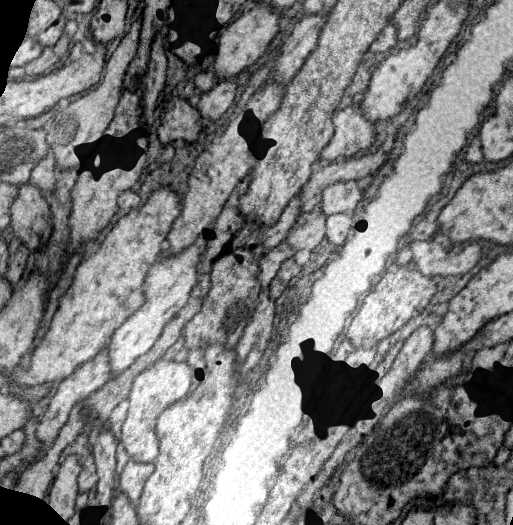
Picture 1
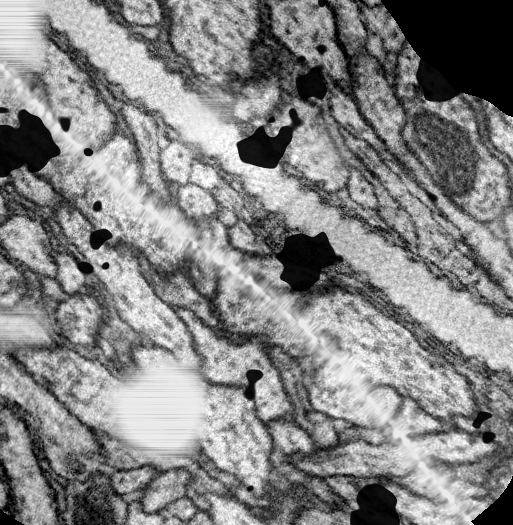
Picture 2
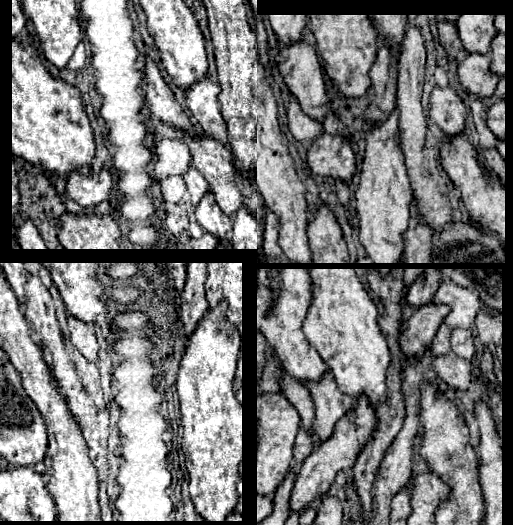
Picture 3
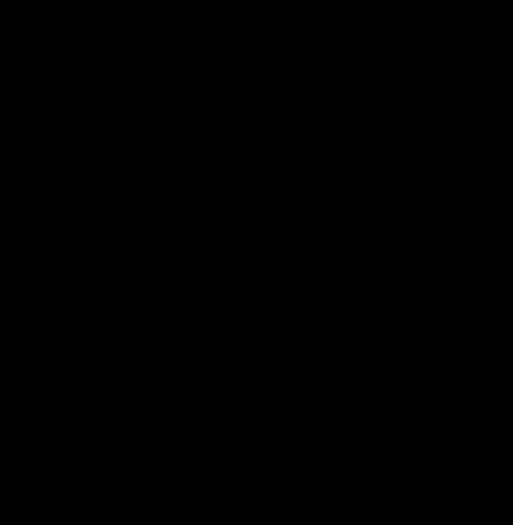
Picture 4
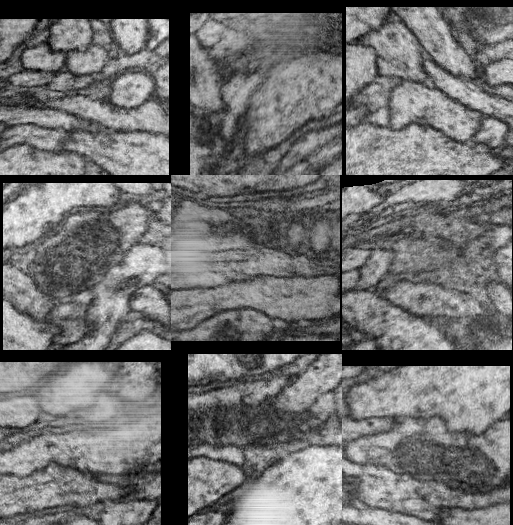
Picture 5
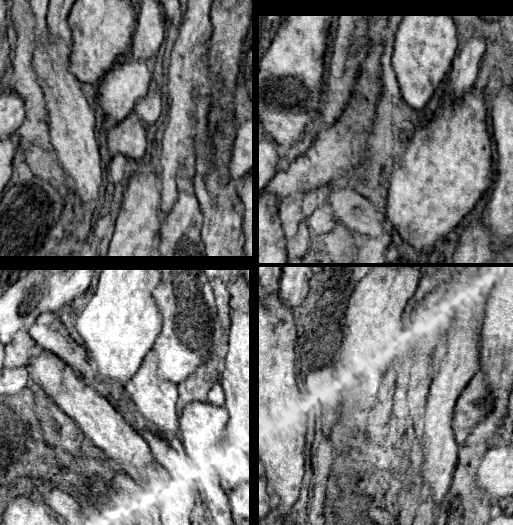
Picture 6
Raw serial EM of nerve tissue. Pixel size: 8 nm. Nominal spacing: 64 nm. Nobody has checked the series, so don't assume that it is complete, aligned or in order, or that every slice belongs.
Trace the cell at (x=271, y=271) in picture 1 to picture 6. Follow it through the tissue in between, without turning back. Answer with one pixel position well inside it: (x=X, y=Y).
(x=291, y=210)

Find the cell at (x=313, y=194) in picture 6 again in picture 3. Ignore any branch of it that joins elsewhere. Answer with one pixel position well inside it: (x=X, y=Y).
(x=196, y=186)

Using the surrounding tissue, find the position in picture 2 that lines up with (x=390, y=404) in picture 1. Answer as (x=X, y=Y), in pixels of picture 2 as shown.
(x=399, y=152)

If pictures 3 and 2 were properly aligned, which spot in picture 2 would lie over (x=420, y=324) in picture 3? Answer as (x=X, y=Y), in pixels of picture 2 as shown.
(x=177, y=482)

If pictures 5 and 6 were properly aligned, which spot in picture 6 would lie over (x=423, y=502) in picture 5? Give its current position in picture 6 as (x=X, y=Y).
(x=226, y=282)

